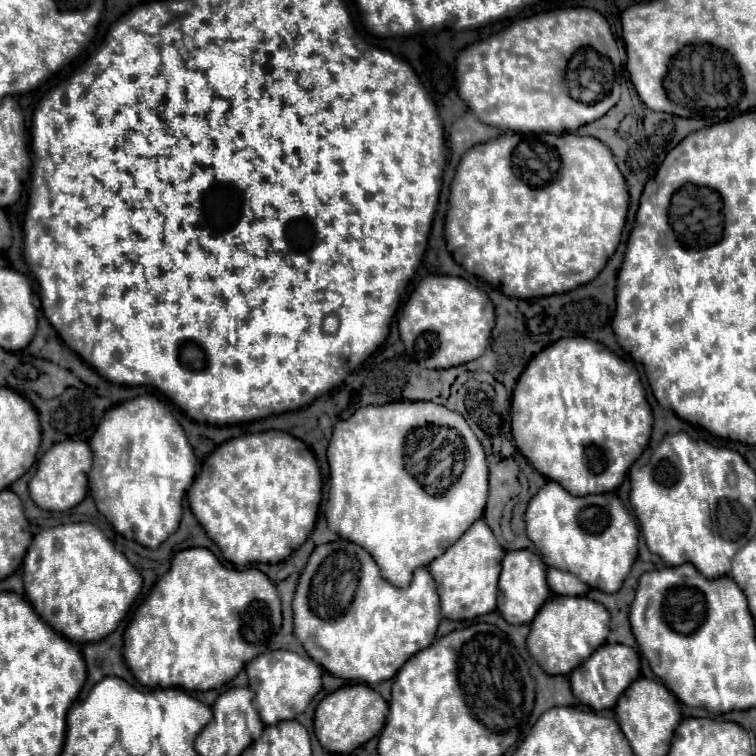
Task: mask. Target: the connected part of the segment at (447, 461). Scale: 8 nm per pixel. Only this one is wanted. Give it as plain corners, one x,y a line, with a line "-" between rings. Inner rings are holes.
395,401
395,403
387,403
381,407
361,407
359,411
355,411
355,415
351,415
351,419
347,421
339,421
333,429
333,437
327,449
327,459
329,459
329,467
331,467
331,479
329,479
329,503
327,503
327,523
329,529
335,531
341,539
357,543
361,547
365,547
365,551
369,551
369,555
373,555
375,563
381,569
381,577
387,579
389,583
393,583
395,587
409,587
411,579
413,579
413,571
417,567
427,567
433,559
441,557
477,519
481,519
485,503
487,503
487,493
489,493
489,485
487,485
487,459
485,459
485,451
479,443
479,439
473,435
473,429
467,425
467,421
457,415
455,411
449,411
443,405
435,405
431,401

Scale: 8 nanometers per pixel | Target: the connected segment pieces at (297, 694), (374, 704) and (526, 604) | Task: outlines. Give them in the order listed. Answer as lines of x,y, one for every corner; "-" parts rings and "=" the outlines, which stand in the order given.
267,651
247,663
245,671
249,675
249,689
255,691
257,713
265,725
295,719
307,709
311,699
321,689
321,665
315,663
311,657
301,657
291,651
=
345,685
335,693
329,693
315,709
315,735
325,751
329,753
351,753
365,745
369,739
379,735
385,725
389,705
369,685
=
521,549
521,551
509,551
505,555
503,571
499,577
497,609
507,623
525,625
525,623
533,621
533,615
537,615
537,611
541,609
545,599
549,599
549,595
551,595
545,575
547,575
547,567
537,553
533,553
529,549

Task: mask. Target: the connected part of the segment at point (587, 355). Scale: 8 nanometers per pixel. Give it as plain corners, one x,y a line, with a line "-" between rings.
569,337
559,339
529,361
513,391
511,421
517,449
543,477
561,483
571,495
591,495
615,491
623,483
629,467
649,444
653,413
635,365
623,361
597,341

